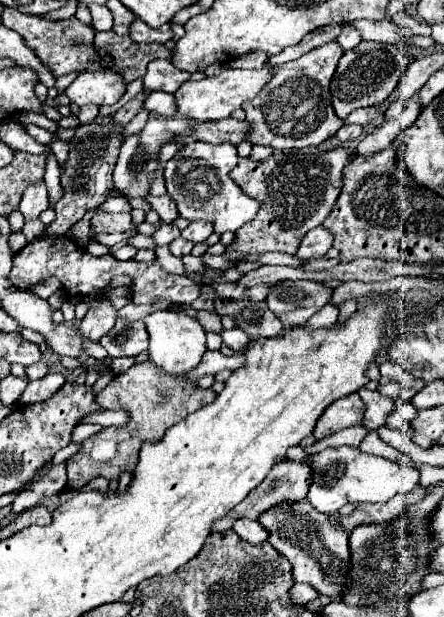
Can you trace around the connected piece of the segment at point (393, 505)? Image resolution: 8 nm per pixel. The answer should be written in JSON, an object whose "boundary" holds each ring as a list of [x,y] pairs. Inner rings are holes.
{"boundary":[[[419,484],[411,494],[397,494],[391,500],[387,500],[385,504],[359,504],[351,516],[335,514],[335,518],[339,518],[341,526],[345,526],[345,530],[351,532],[359,524],[389,522],[389,520],[397,518],[409,504],[421,502],[423,496],[425,496],[425,486]]]}

